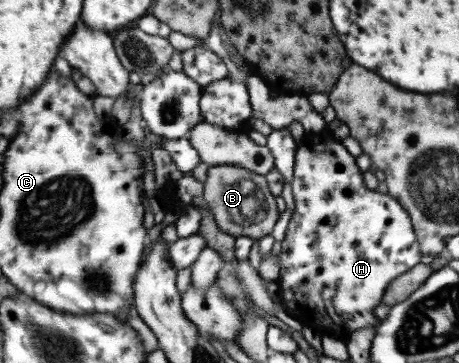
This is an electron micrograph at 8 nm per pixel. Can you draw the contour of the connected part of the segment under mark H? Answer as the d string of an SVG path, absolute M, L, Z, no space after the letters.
M320 143L320 145L298 146L295 159L295 174L292 181L292 193L295 201L294 212L292 213L282 246L282 273L278 282L281 290L280 302L283 302L284 309L297 318L304 326L308 326L320 334L328 334L339 339L344 344L352 337L354 331L364 327L375 327L377 331L378 319L376 319L376 307L382 304L386 289L392 281L398 280L400 276L408 273L416 265L422 263L423 253L420 251L419 238L415 232L415 223L411 213L402 205L398 198L390 193L382 193L379 190L368 189L365 184L365 175L357 164L357 157L348 153L342 143Z

